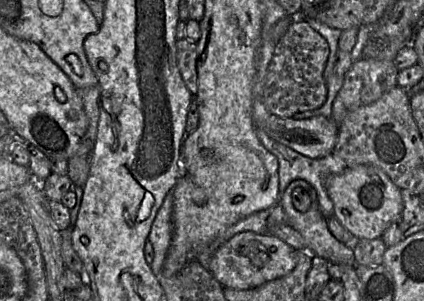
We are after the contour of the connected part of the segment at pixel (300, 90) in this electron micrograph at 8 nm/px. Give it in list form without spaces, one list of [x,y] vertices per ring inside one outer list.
[[[292,21],[276,43],[267,69],[263,103],[270,114],[291,118],[294,114],[321,107],[327,98],[323,77],[330,49],[327,41],[305,21]]]

